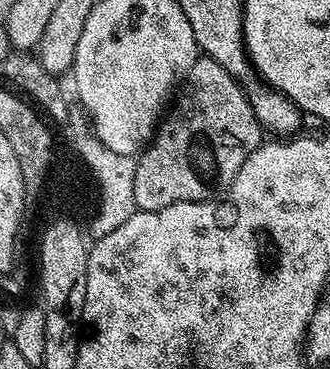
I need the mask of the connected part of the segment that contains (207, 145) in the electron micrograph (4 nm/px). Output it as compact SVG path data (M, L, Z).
M197 57L175 96L174 106L163 116L152 142L136 160L134 201L137 208L141 211L157 211L166 209L166 205L213 198L232 184L246 157L250 157L261 142L262 128L258 117L254 117L254 109L250 109L250 101L244 96L244 88L234 81L234 77L230 77L230 73L226 73L226 69L222 69L222 65L218 65L218 61Z

